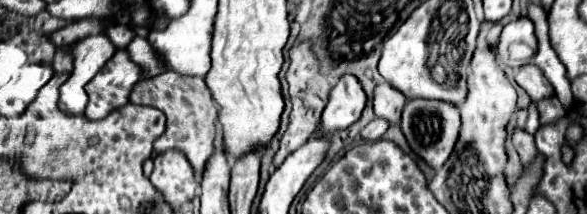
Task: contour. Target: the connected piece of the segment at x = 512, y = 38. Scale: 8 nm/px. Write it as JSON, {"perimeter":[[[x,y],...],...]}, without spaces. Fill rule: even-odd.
{"perimeter":[[[523,17],[523,19],[517,19],[517,21],[509,23],[509,25],[505,25],[505,27],[503,27],[503,33],[501,33],[501,39],[499,39],[499,45],[497,45],[499,59],[501,59],[505,65],[521,67],[523,63],[529,63],[529,61],[515,61],[515,59],[511,59],[509,47],[511,47],[513,43],[525,43],[527,47],[531,47],[533,51],[537,51],[537,37],[535,37],[531,19]]]}

